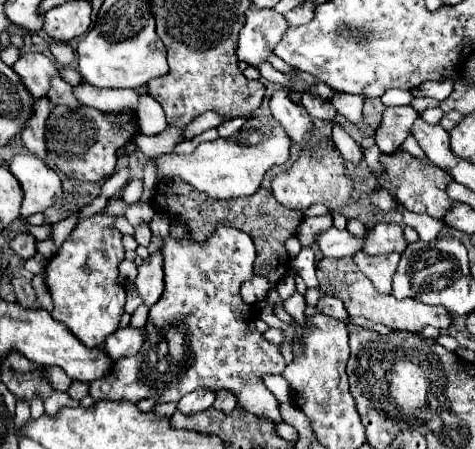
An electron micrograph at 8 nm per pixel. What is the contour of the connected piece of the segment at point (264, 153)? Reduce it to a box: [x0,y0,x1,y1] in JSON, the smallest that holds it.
[153,116,291,198]

